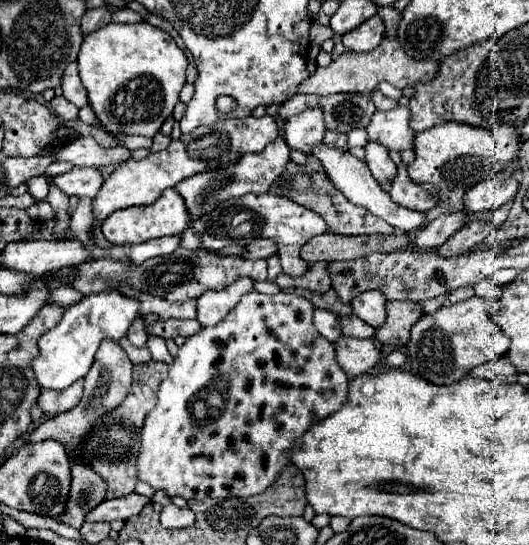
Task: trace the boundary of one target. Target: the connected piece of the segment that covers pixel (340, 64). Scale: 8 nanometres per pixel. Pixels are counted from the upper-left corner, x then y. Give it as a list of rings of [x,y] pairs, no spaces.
[[[383,38],[381,44],[371,50],[371,52],[343,52],[337,60],[333,60],[325,68],[317,68],[315,74],[305,78],[297,86],[297,94],[317,94],[317,96],[329,96],[337,92],[359,92],[359,94],[369,94],[371,90],[377,88],[379,82],[389,82],[395,88],[405,88],[411,86],[419,80],[429,80],[435,76],[439,64],[433,64],[433,60],[413,60],[409,58],[403,48],[399,46],[397,38]]]

